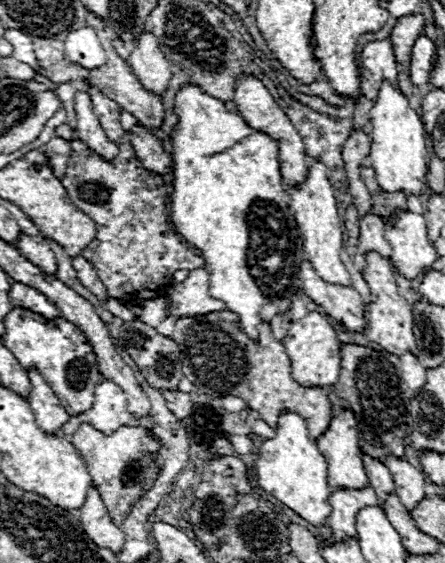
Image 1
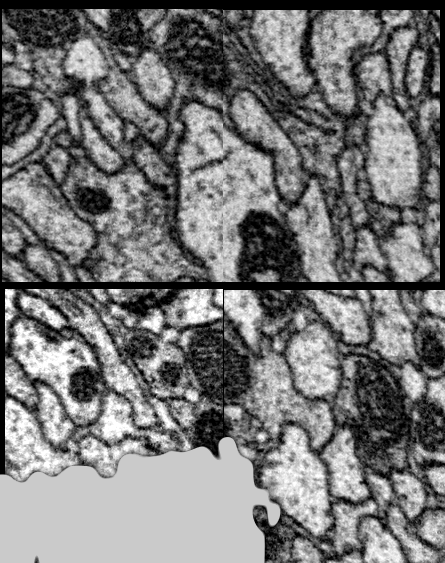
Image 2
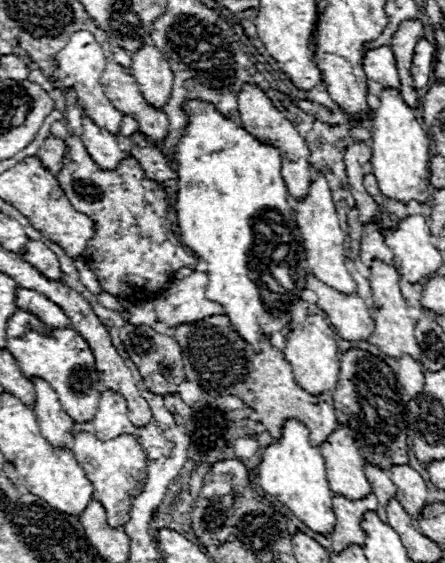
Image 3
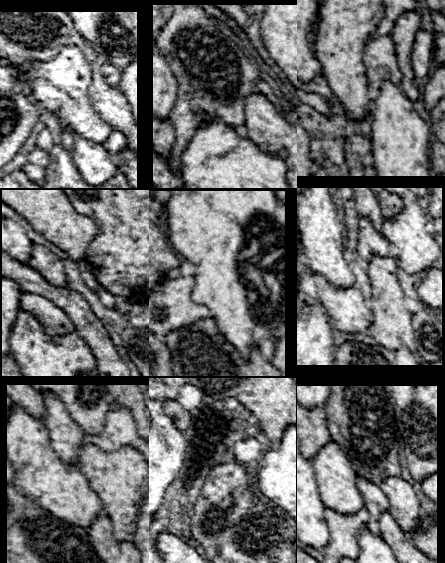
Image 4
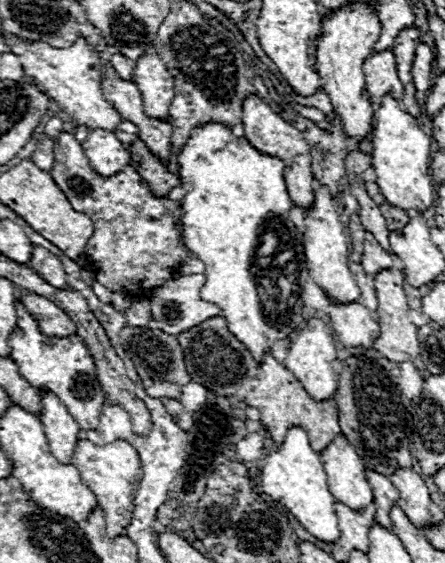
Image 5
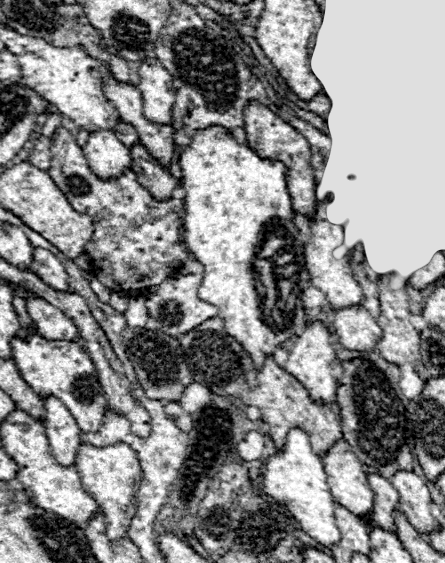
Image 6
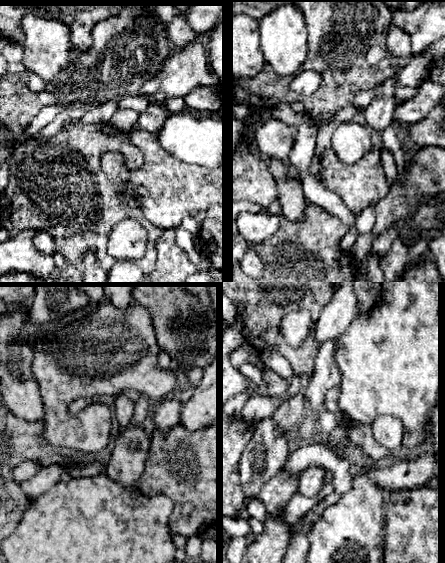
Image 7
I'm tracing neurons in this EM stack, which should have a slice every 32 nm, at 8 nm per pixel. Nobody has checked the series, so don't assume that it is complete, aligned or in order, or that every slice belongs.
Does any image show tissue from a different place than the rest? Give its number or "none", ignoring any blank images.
7

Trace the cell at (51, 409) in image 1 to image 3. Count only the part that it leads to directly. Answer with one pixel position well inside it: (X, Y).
(57, 424)

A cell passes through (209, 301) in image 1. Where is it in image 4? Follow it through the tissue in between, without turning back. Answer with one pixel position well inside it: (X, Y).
(168, 307)

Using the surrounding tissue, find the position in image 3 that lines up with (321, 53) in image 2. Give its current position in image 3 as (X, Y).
(327, 43)

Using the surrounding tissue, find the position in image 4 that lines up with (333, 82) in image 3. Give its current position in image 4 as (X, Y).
(332, 70)

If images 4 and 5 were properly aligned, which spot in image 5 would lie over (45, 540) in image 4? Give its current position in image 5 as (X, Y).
(38, 531)

